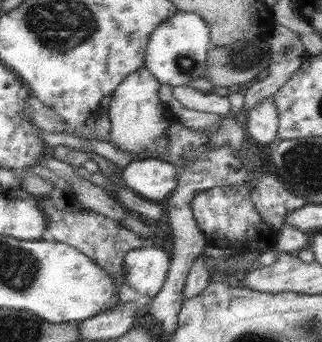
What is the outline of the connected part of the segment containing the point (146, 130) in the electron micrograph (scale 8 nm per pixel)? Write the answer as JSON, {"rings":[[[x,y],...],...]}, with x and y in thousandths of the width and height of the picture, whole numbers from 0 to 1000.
{"rings":[[[450,199],[444,205],[432,205],[432,211],[413,211],[413,216],[401,216],[363,257],[357,257],[357,269],[345,275],[345,298],[339,298],[339,316],[326,322],[332,327],[332,351],[339,351],[339,363],[345,363],[345,404],[339,404],[339,415],[345,421],[357,421],[370,439],[382,439],[382,444],[394,444],[394,450],[419,450],[419,468],[432,468],[425,462],[425,450],[512,450],[519,444],[519,433],[525,433],[525,415],[512,409],[512,398],[506,398],[506,386],[519,386],[519,357],[500,357],[500,298],[494,298],[494,287],[488,287],[488,263],[494,263],[494,240],[488,240],[488,228],[475,228]]]}

